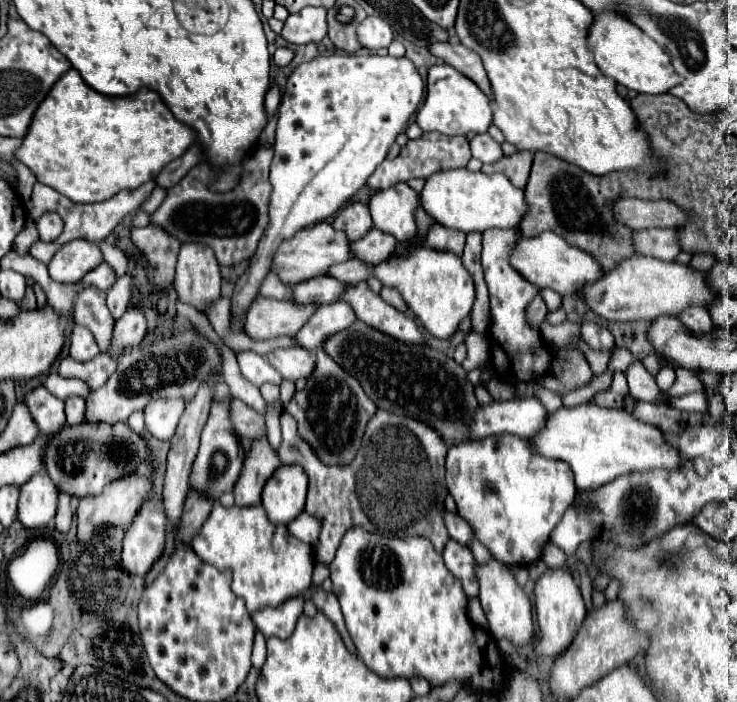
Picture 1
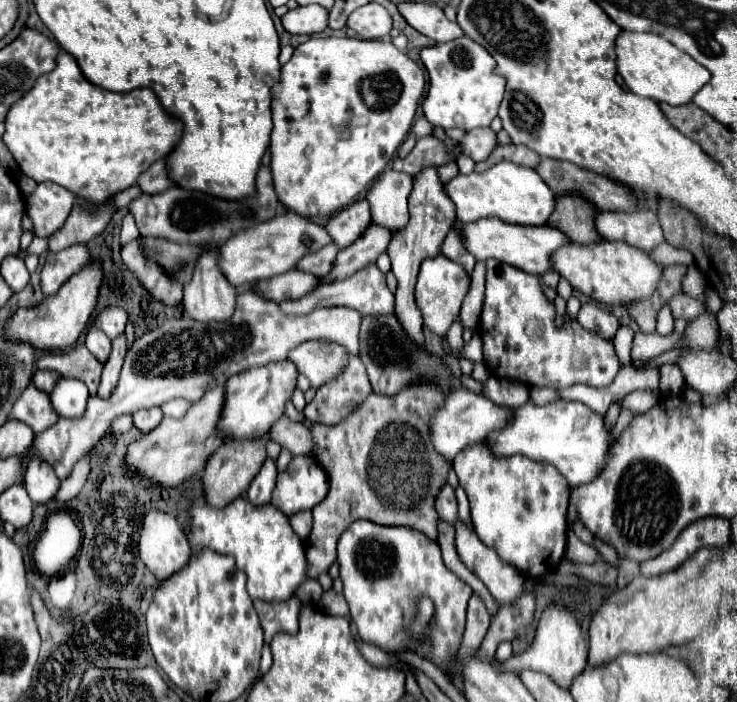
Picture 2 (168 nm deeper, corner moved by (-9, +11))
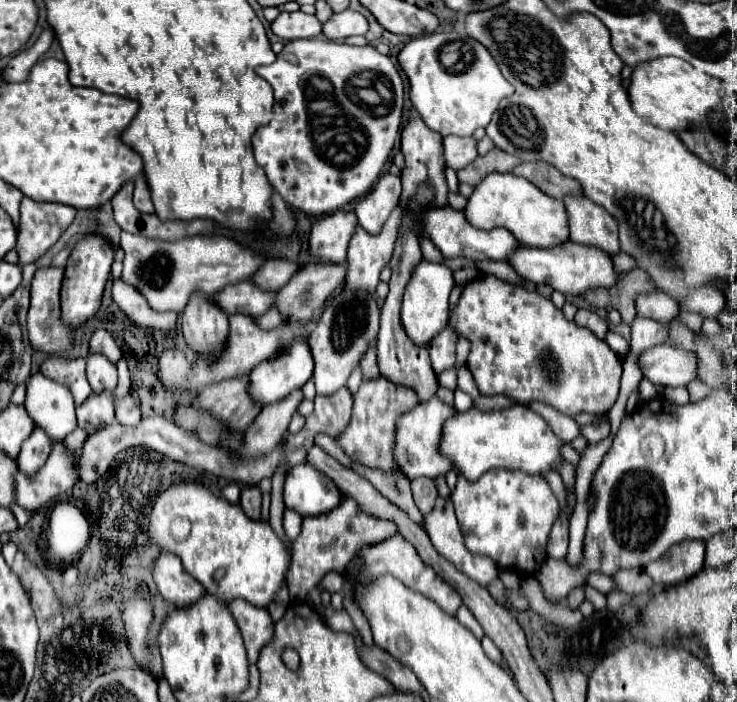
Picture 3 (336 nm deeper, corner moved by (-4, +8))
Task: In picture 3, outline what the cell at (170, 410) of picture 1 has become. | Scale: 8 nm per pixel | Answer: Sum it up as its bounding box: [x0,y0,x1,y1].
[114,397,142,427]

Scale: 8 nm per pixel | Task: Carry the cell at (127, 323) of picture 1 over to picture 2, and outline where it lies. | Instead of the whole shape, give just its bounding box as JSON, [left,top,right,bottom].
[97,334,127,398]

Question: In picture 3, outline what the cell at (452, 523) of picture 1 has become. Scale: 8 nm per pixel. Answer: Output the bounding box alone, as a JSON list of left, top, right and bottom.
[412,479,438,515]

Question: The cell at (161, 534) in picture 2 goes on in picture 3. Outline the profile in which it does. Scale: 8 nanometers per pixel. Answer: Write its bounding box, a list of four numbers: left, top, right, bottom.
[152,553,204,607]

